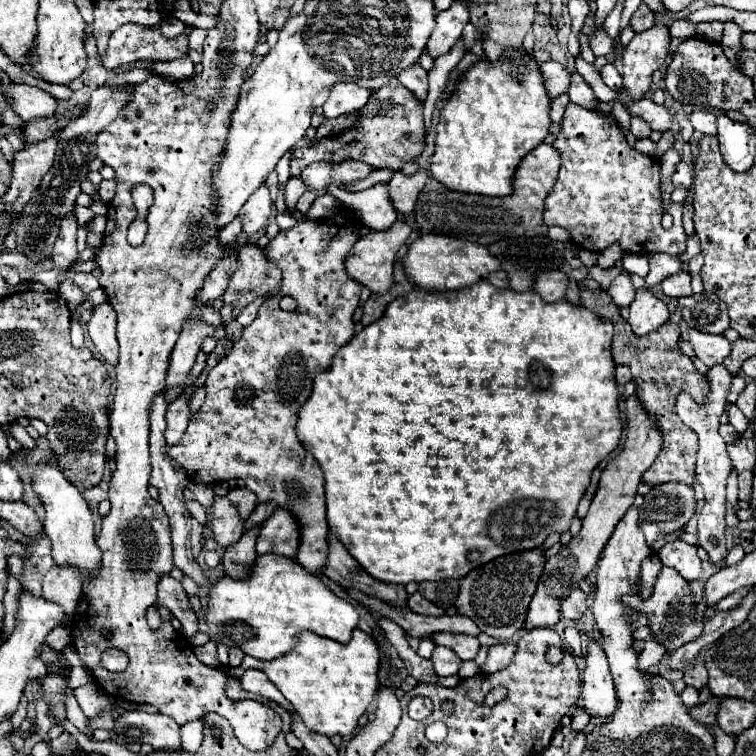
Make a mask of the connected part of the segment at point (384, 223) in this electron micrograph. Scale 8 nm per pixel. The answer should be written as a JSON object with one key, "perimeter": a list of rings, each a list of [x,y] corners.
{"perimeter":[[[375,184],[355,194],[337,190],[336,186],[329,186],[327,190],[330,194],[335,194],[345,206],[353,208],[361,222],[371,230],[385,230],[399,218],[389,196],[389,184]]]}

